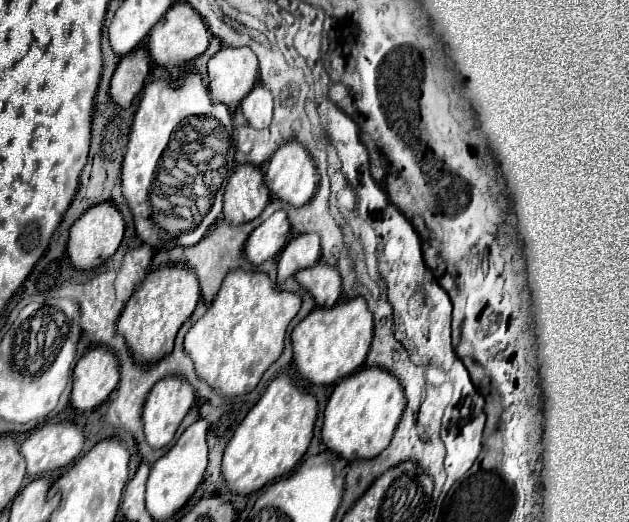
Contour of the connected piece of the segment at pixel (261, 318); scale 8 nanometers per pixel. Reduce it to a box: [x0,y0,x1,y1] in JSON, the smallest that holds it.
[185,268,301,396]

